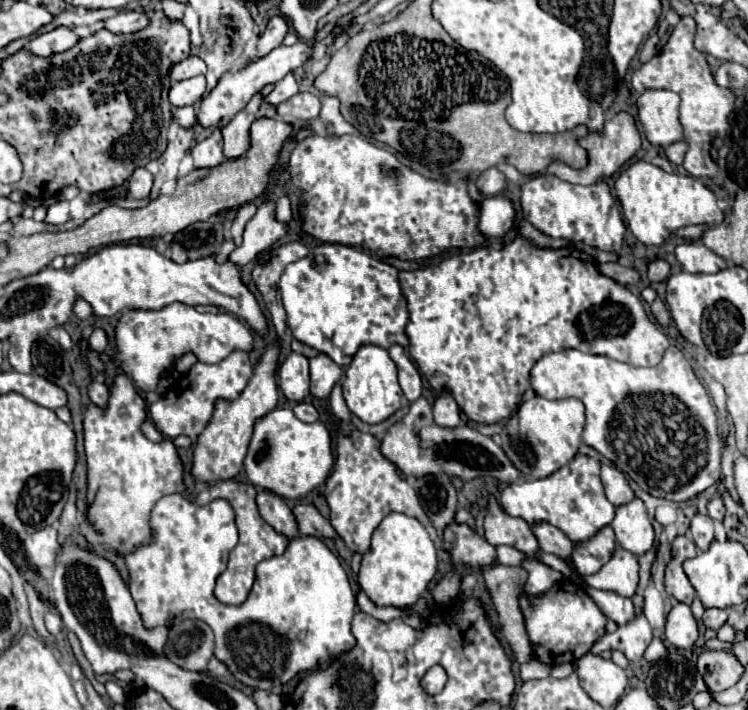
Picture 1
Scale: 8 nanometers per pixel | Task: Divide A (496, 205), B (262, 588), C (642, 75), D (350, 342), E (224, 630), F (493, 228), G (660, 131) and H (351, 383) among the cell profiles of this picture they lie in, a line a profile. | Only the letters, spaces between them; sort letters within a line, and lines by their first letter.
A F
B E
C
D
G
H

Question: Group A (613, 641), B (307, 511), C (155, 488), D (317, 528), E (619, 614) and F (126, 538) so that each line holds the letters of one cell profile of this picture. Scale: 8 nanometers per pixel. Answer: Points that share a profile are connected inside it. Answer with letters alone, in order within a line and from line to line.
A
B D
C F
E

